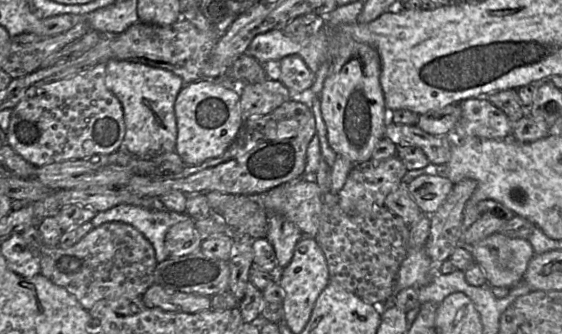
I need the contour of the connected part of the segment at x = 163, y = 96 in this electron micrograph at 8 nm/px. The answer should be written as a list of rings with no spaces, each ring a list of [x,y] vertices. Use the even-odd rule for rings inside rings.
[[[112,59],[105,64],[106,87],[118,98],[123,108],[123,148],[137,157],[152,157],[175,151],[177,122],[174,104],[185,85],[182,78],[166,69],[139,62]]]

